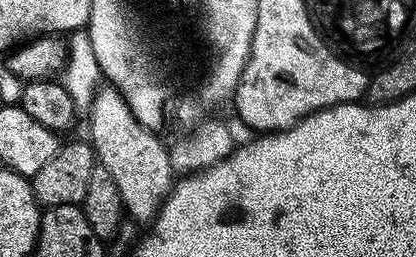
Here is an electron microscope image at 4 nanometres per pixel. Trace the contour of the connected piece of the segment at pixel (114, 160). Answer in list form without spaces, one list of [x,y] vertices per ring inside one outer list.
[[[112,85],[102,86],[98,90],[88,115],[88,142],[93,144],[93,154],[96,155],[99,166],[107,169],[115,185],[119,185],[126,216],[137,223],[152,224],[157,210],[164,205],[175,182],[169,147],[161,144],[162,136],[158,132],[148,131],[146,127],[139,125],[125,98]]]

